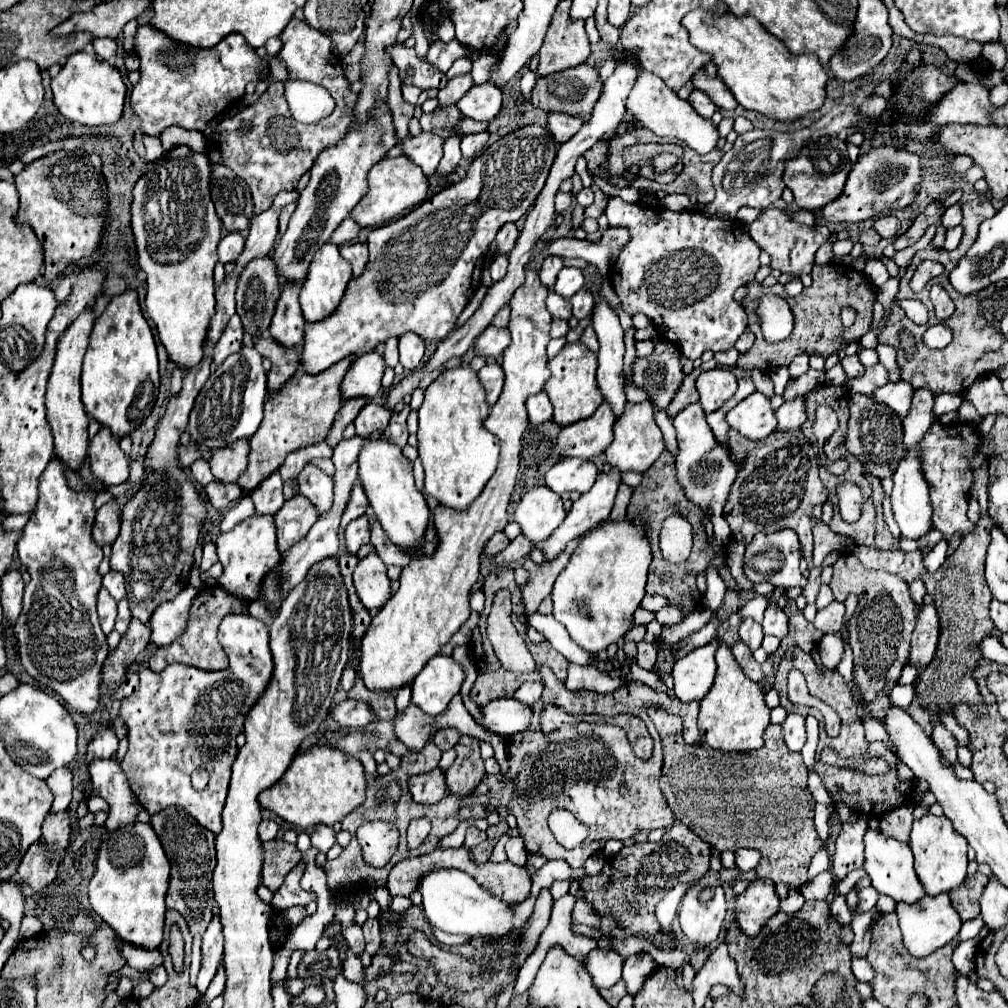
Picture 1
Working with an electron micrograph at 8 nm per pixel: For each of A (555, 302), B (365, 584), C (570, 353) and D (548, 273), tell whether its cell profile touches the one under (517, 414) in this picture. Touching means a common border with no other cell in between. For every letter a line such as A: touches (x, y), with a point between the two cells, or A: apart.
A: touches (547, 307)
B: touches (386, 602)
C: touches (549, 374)
D: touches (542, 282)

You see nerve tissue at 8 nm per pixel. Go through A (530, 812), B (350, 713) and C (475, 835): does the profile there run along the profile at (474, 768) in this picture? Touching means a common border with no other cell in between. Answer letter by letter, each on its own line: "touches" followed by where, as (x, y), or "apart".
A: touches (470, 790)
B: apart
C: apart

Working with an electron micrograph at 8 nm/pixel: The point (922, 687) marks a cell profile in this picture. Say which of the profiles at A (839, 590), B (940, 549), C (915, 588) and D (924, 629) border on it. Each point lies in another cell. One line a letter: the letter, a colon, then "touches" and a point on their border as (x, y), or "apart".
A: touches (878, 569)
B: touches (928, 569)
C: touches (922, 583)
D: touches (938, 634)

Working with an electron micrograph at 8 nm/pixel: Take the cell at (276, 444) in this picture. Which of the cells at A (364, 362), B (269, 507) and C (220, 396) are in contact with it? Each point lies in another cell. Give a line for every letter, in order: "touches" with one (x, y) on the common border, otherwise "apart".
A: touches (342, 380)
B: touches (262, 481)
C: touches (263, 416)

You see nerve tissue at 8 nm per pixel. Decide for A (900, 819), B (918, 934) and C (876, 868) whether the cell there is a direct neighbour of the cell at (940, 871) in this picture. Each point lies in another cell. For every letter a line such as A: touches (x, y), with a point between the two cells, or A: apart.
A: touches (910, 831)
B: touches (937, 895)
C: touches (914, 869)

